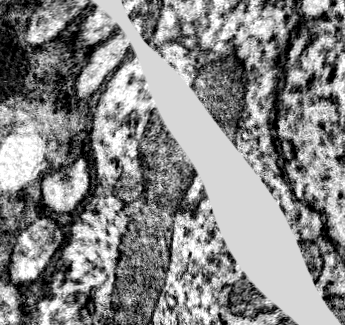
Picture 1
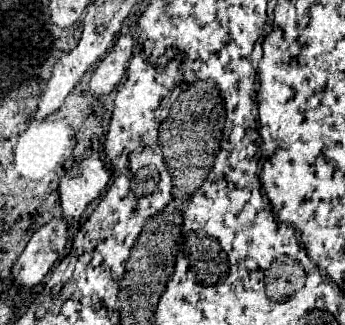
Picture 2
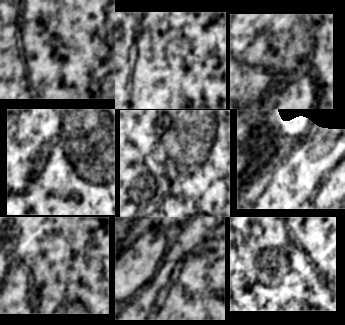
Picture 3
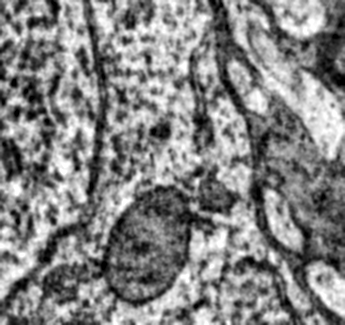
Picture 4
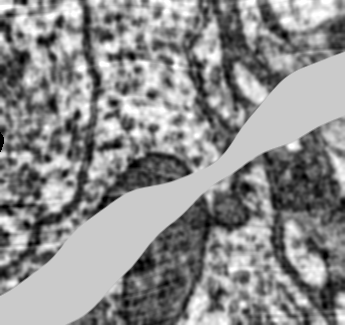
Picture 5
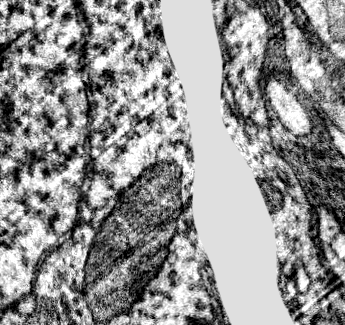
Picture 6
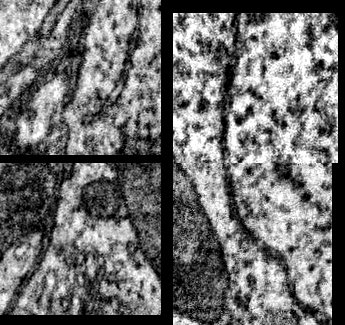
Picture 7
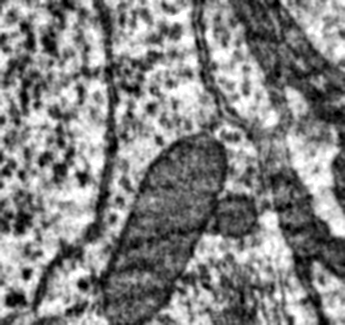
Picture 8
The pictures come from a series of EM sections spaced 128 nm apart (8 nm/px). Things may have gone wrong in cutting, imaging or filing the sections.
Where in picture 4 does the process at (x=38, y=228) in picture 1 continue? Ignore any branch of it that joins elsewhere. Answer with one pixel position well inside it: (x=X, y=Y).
(x=339, y=297)

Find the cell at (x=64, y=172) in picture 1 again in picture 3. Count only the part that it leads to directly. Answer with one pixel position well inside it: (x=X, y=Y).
(x=293, y=103)

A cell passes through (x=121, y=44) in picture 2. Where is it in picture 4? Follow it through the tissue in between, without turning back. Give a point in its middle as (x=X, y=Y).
(x=241, y=79)

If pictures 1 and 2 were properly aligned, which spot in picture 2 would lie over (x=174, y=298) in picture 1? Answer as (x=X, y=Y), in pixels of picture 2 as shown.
(x=195, y=286)

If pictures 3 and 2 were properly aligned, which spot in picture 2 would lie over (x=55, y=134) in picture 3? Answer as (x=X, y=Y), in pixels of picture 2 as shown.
(x=163, y=244)

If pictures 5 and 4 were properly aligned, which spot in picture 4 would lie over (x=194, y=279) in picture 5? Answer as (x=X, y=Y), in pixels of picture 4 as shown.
(x=184, y=264)

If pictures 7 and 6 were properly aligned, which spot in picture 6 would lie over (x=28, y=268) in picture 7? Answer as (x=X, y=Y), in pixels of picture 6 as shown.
(x=335, y=271)

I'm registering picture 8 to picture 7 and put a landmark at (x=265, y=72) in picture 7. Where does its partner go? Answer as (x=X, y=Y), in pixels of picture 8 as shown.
(x=72, y=59)

